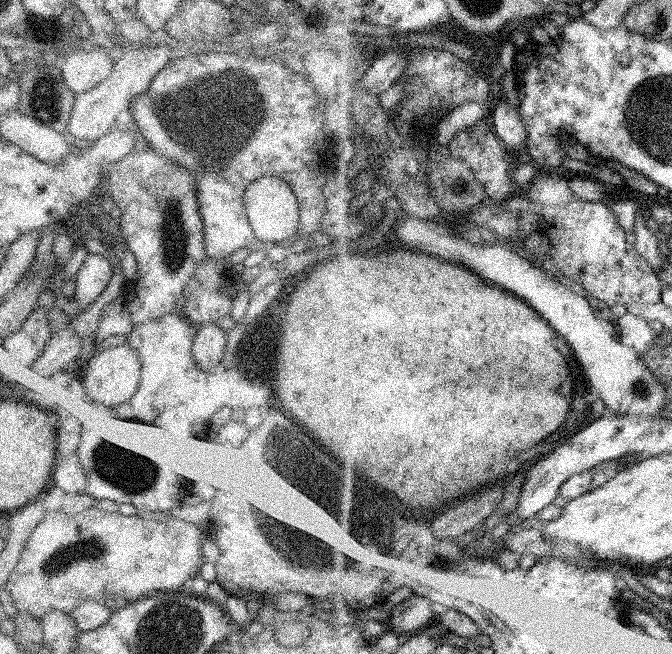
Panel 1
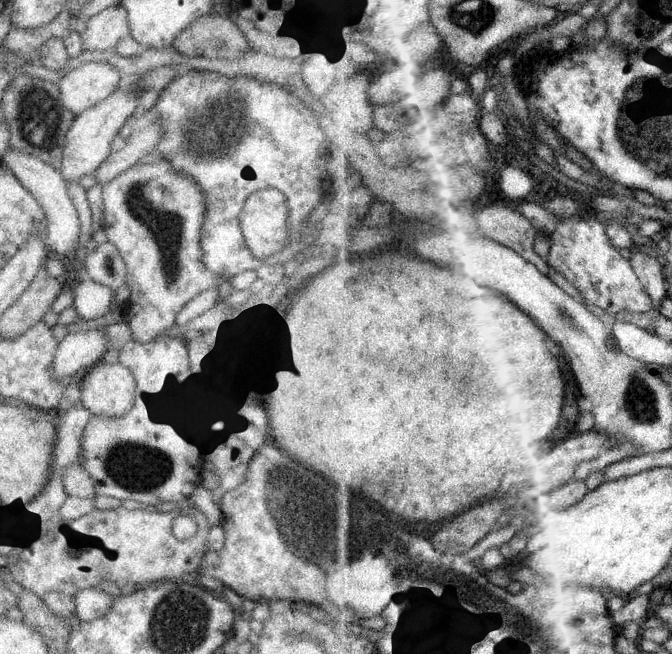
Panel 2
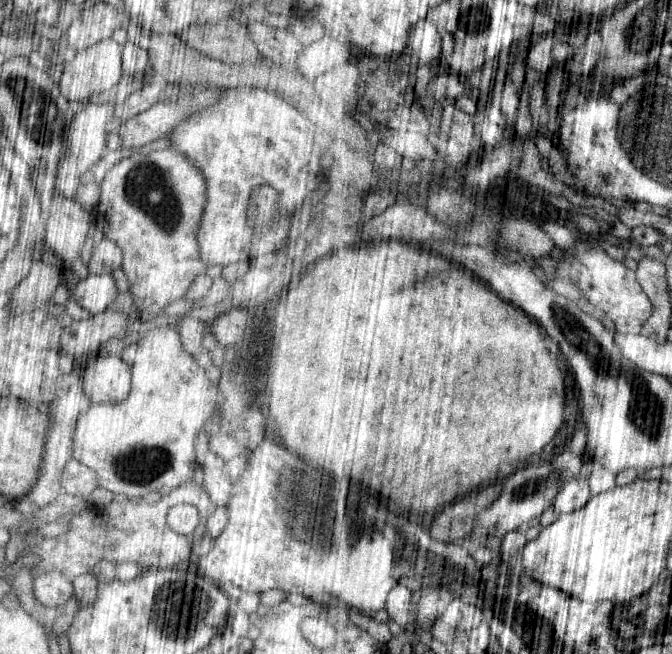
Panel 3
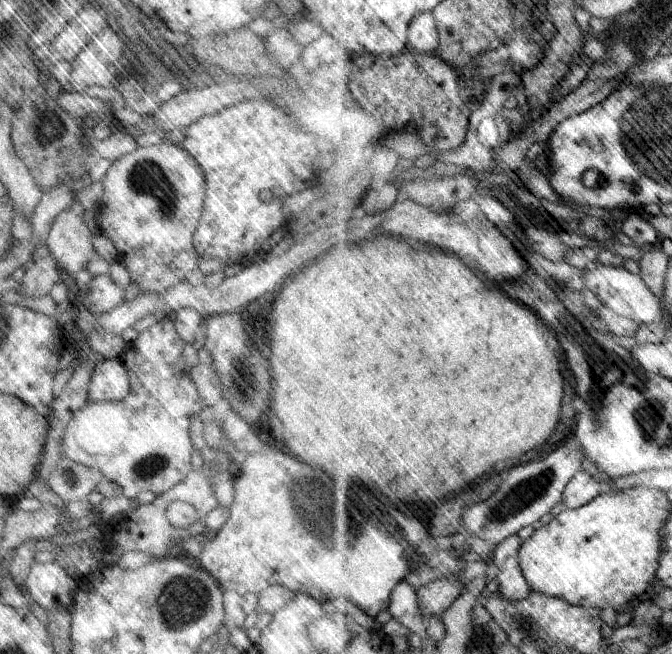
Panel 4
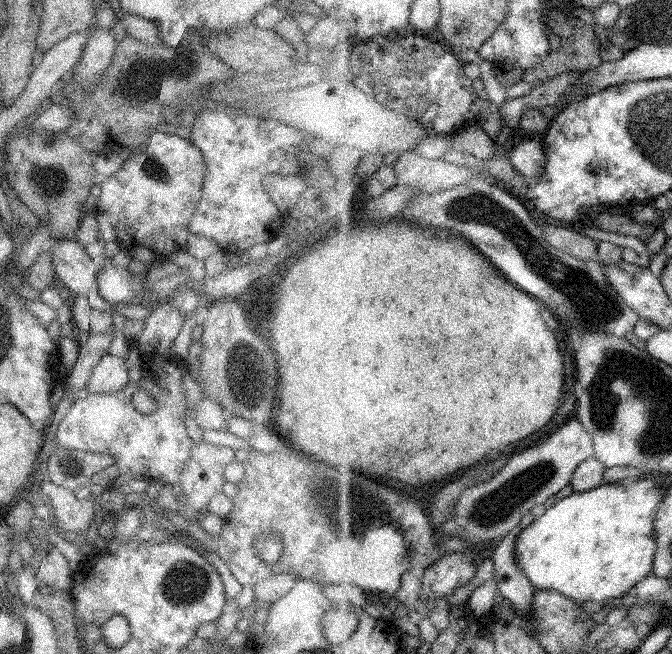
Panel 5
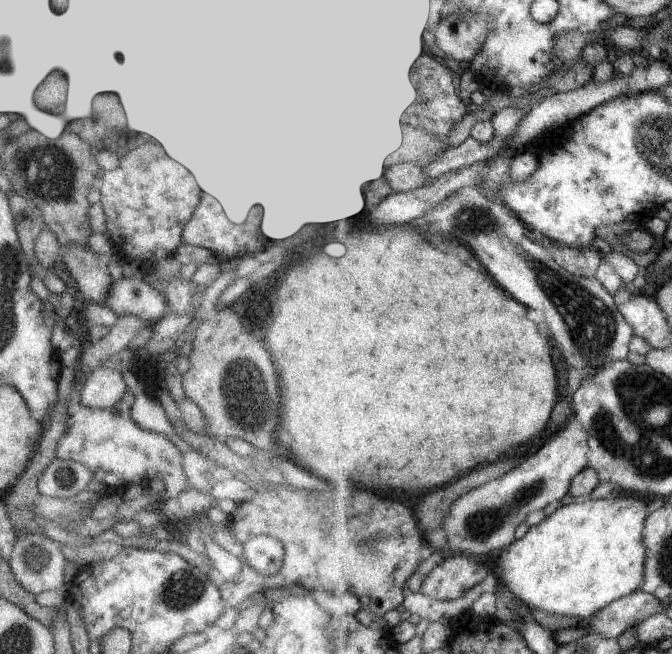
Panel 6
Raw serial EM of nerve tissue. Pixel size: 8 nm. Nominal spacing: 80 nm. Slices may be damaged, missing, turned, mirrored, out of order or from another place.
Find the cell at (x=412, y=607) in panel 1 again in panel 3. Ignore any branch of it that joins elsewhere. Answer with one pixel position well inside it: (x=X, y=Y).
(x=430, y=603)

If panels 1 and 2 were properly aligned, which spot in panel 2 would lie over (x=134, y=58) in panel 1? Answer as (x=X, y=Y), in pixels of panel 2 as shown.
(x=131, y=77)

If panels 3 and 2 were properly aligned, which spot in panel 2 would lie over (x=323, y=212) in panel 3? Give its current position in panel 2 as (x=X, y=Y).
(x=325, y=219)

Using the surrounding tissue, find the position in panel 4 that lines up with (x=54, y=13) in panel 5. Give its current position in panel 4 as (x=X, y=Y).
(x=57, y=1)

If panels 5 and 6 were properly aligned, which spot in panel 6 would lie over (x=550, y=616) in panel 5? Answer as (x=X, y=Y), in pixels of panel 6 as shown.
(x=547, y=628)

